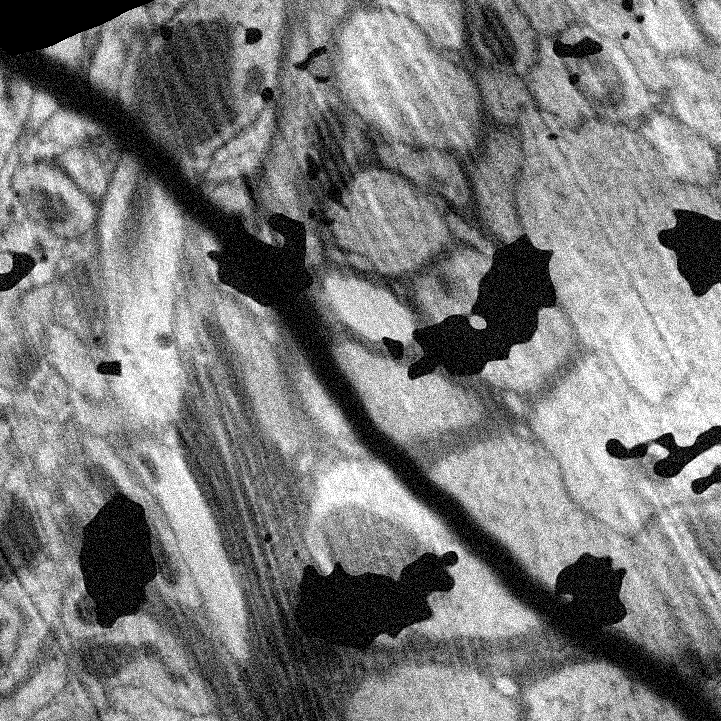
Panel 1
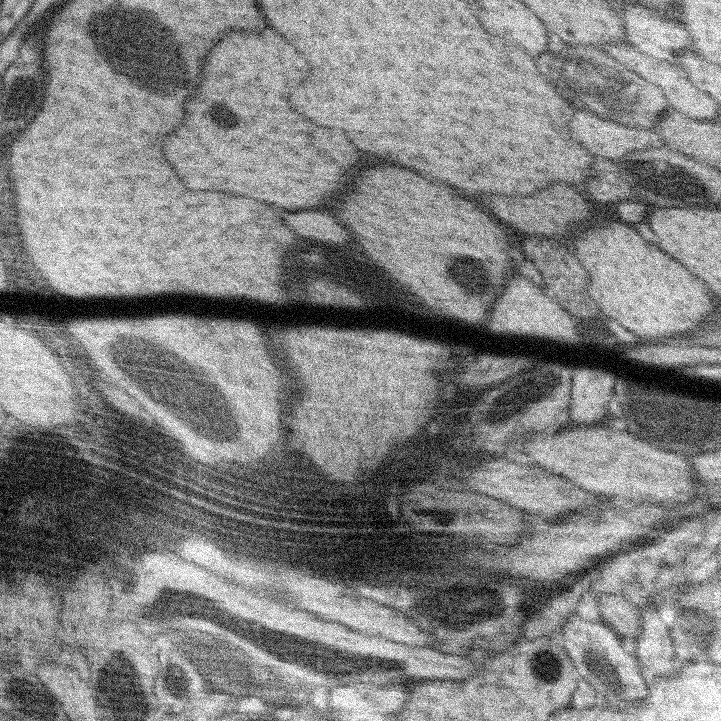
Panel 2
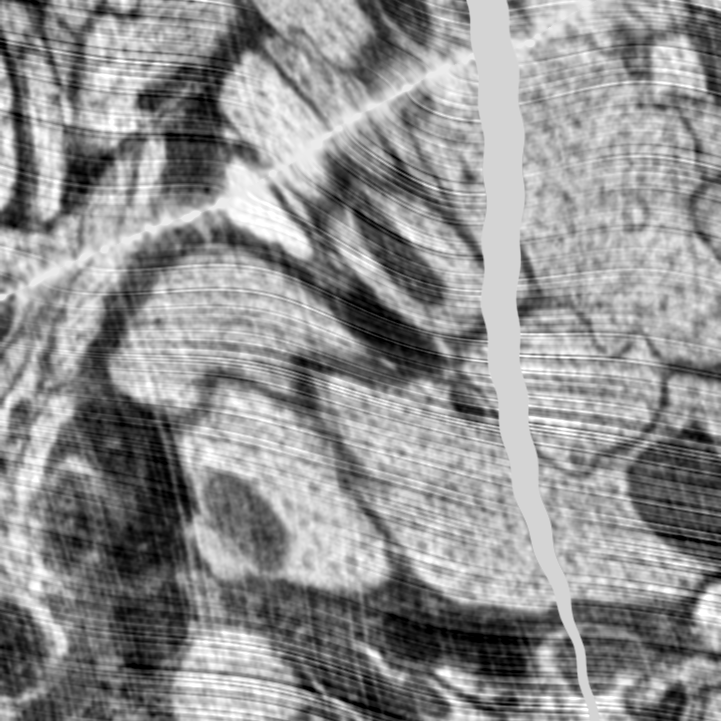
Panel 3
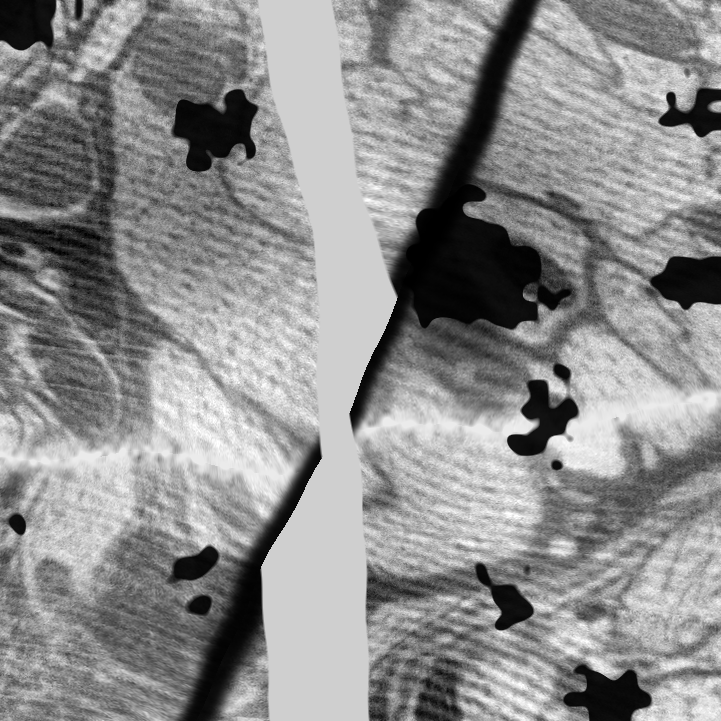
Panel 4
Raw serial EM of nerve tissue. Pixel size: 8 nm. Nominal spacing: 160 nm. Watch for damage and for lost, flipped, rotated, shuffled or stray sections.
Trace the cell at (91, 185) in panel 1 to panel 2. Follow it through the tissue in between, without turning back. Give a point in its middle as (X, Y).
(624, 617)

